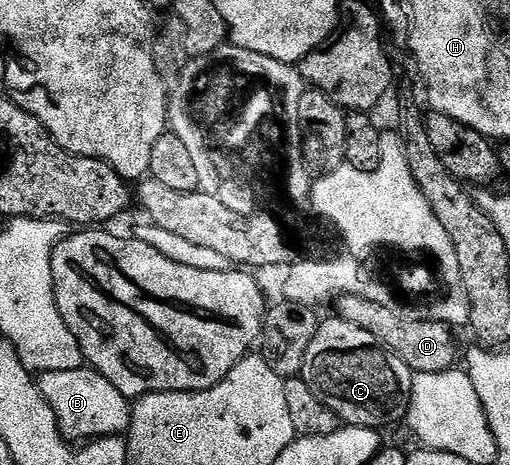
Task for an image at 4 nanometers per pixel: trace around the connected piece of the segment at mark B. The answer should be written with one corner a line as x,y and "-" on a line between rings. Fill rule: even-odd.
82,368
71,372
47,372
40,375
39,385
47,404
51,404
51,412
55,414
61,437
70,443
85,444
90,440
121,436
128,431
131,413
130,399
125,398
123,392
119,392
119,388
115,388
115,384
111,384
111,380
107,380
107,376
103,376
98,370

